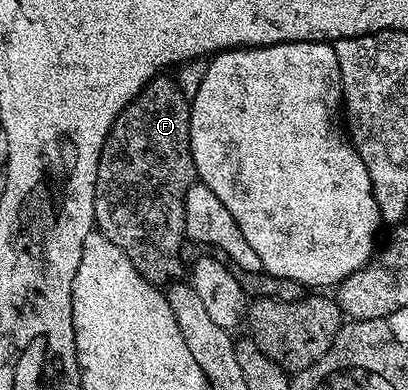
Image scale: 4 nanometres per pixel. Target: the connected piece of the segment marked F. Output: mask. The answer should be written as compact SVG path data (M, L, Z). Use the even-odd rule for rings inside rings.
M161 73L156 78L151 79L144 90L140 92L139 97L132 103L127 103L120 116L114 121L114 125L102 145L100 164L96 174L96 188L94 189L95 226L98 228L99 234L105 235L110 241L114 241L114 245L118 245L118 249L122 249L122 253L138 268L140 274L152 281L164 279L176 271L176 254L180 251L180 242L185 242L186 239L184 233L184 194L192 187L196 179L196 166L192 160L192 150L190 149L190 117L192 116L190 100L179 91L175 78L168 76L167 79L166 76L167 74Z

